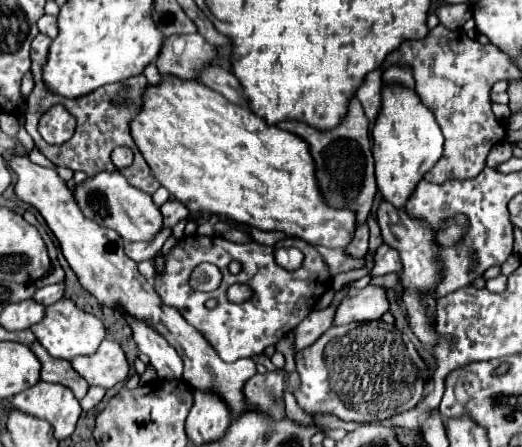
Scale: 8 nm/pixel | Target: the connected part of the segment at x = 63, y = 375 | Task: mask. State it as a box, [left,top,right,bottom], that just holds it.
[31,342,89,400]

